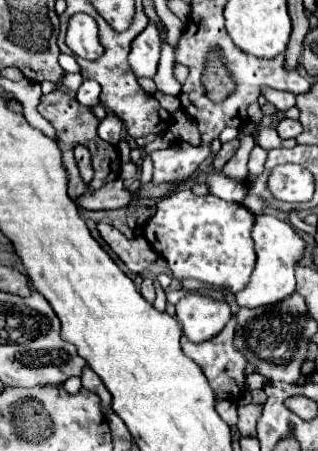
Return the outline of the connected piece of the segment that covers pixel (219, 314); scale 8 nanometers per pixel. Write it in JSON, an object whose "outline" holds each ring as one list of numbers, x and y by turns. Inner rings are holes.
{"outline":[[187,293,177,305,177,319,189,341,201,343,215,337,231,317,231,309,225,301]]}

